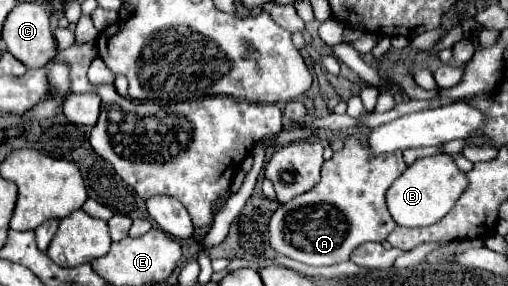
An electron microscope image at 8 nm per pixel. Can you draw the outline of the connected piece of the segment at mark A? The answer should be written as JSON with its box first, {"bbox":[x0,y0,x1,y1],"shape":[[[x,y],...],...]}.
{"bbox":[268,137,404,267],"shape":[[[348,137],[344,149],[322,165],[318,185],[276,209],[268,225],[270,245],[290,259],[322,267],[348,261],[350,253],[366,241],[384,241],[396,227],[384,195],[404,169],[402,153],[370,157],[364,143]]]}

